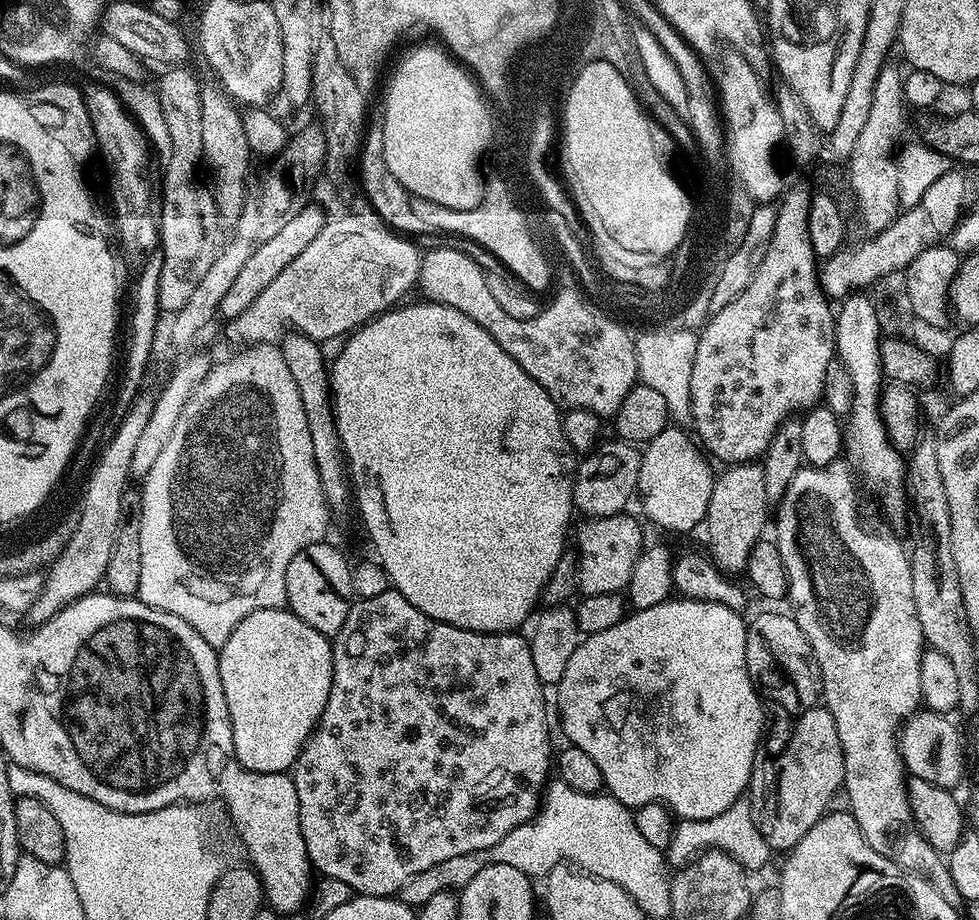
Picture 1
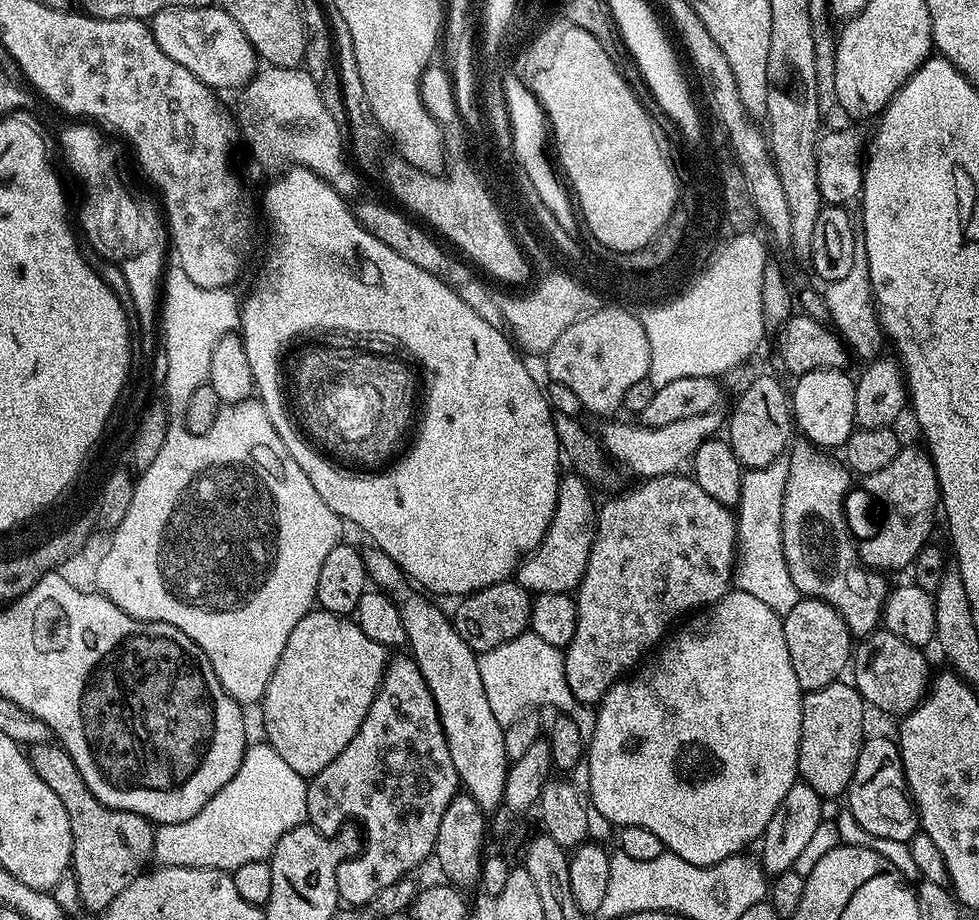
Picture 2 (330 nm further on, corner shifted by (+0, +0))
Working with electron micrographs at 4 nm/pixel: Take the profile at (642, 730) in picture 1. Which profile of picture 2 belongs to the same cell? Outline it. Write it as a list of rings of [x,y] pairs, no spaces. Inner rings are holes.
[[[730,590],[725,594],[715,604],[713,612],[716,612],[713,616],[704,616],[685,628],[677,627],[659,645],[655,653],[656,664],[650,665],[649,668],[641,667],[635,674],[621,678],[610,686],[610,690],[595,709],[596,729],[590,732],[590,739],[586,744],[587,795],[595,815],[597,812],[598,815],[605,816],[610,823],[616,824],[615,826],[646,826],[646,830],[662,838],[669,853],[700,867],[710,867],[723,859],[743,853],[748,848],[747,844],[755,845],[764,835],[766,822],[774,818],[778,802],[786,798],[790,786],[798,783],[798,746],[802,734],[804,705],[804,696],[798,686],[794,666],[790,666],[790,650],[786,650],[782,616],[770,610],[761,599],[754,598],[753,594],[739,590]]]

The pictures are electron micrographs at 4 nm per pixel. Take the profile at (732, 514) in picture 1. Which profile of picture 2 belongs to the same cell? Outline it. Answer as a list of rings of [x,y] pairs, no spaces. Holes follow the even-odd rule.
[[[772,376],[754,379],[739,396],[726,432],[727,428],[729,444],[743,467],[760,468],[777,461],[782,456],[790,432],[794,430],[787,389]]]

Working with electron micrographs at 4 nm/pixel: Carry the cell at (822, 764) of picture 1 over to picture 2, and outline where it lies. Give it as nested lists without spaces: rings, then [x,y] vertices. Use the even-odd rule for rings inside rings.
[[[848,682],[822,686],[804,696],[802,734],[798,746],[798,776],[821,798],[843,797],[848,791],[860,747],[866,739],[864,711],[864,697]]]

